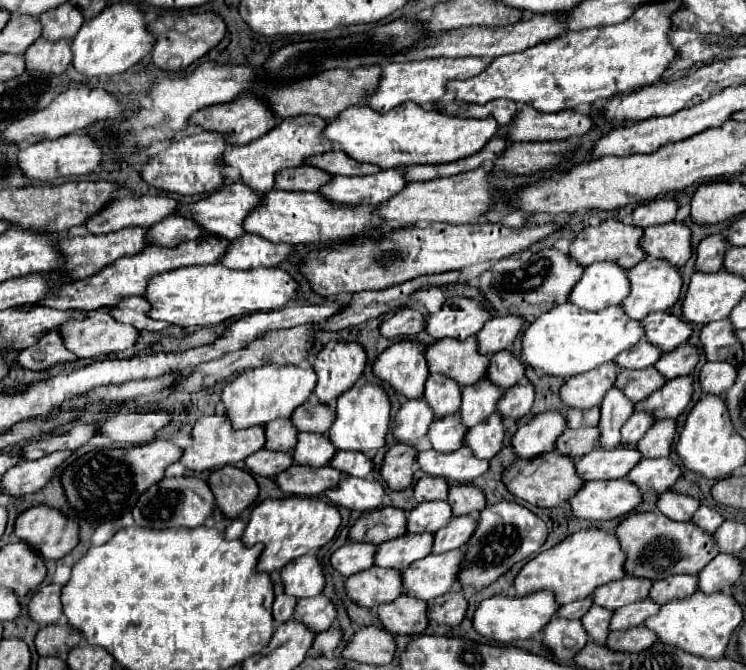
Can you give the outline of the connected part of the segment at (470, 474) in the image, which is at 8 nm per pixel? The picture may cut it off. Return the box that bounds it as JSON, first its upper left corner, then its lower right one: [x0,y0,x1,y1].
[415,445,489,483]

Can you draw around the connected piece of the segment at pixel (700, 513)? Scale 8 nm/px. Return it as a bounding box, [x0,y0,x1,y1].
[691,505,723,533]

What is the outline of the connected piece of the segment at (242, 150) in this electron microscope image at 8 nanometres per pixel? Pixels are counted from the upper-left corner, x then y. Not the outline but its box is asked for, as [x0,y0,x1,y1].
[223,115,333,193]

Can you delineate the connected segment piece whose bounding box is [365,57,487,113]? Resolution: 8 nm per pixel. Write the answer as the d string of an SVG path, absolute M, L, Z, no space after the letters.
M437 57L437 59L423 59L423 61L405 61L405 63L391 63L383 67L383 77L377 87L377 91L365 99L369 107L373 107L379 113L385 113L405 101L413 101L419 105L433 105L445 95L445 85L451 79L469 79L479 75L483 69L487 69L487 59L483 57Z

